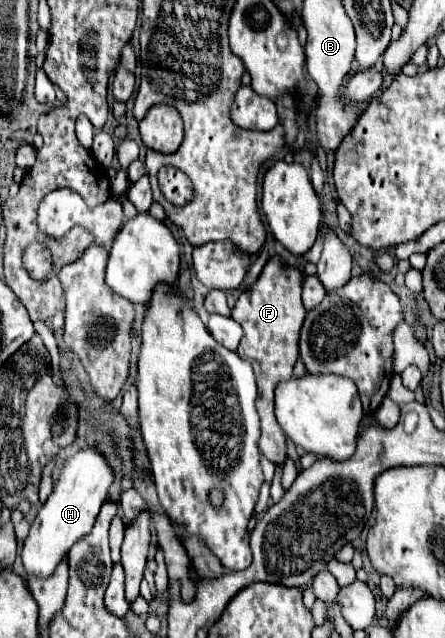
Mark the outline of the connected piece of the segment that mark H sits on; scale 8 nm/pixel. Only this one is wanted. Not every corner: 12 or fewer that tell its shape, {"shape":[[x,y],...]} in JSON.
{"shape":[[92,448],[64,460],[22,546],[50,578],[90,534],[114,474]]}

